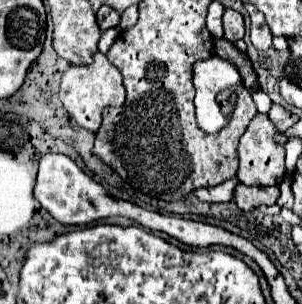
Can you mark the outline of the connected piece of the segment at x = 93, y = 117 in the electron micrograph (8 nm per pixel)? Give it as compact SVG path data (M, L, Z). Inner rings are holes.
M94 53L94 61L90 65L70 65L62 75L60 83L60 101L64 109L88 131L98 131L102 125L102 111L106 107L120 107L124 103L126 89L122 85L120 71L106 59L104 53Z

